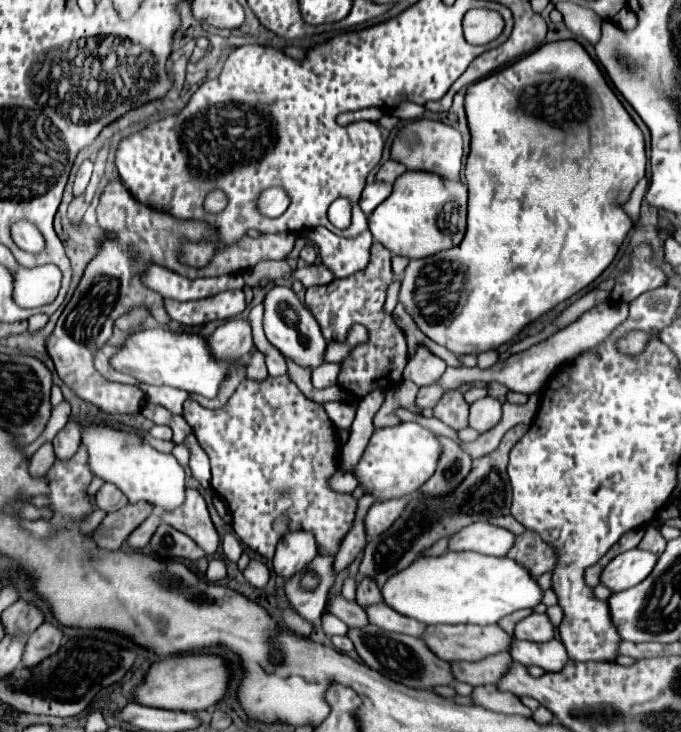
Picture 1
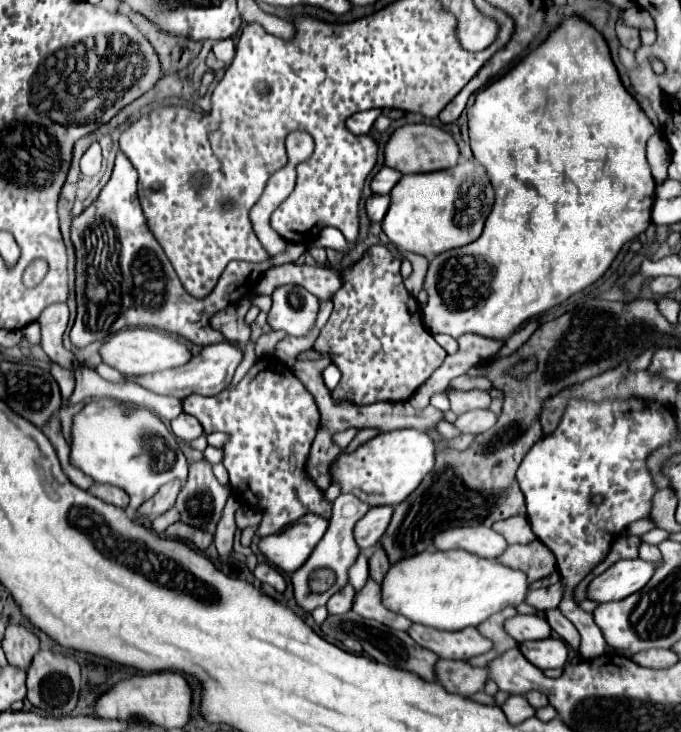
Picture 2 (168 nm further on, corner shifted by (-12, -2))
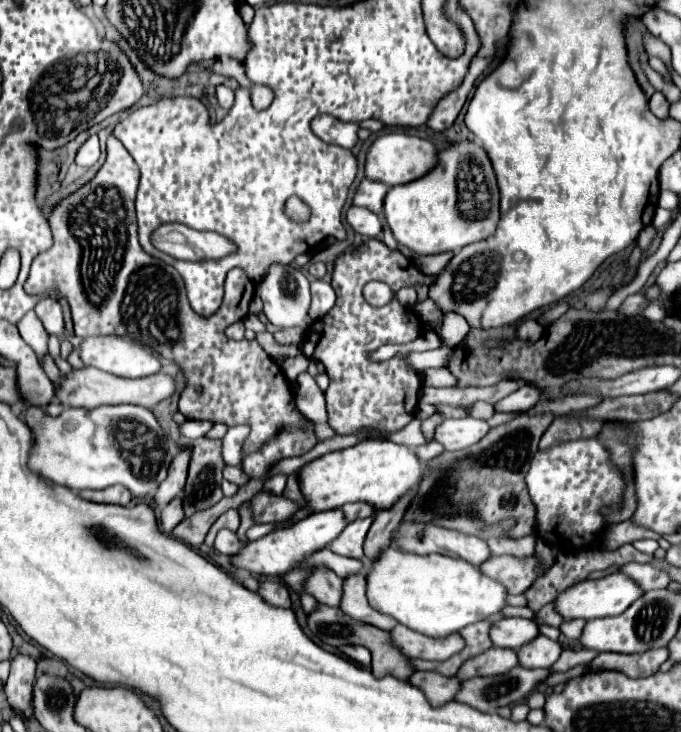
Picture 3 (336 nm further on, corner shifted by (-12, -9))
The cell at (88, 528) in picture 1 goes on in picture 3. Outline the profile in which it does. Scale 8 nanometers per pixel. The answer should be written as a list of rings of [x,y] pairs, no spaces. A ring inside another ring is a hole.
[[[120,404],[94,410],[68,408],[58,418],[46,416],[42,408],[32,408],[32,412],[26,412],[24,420],[34,432],[30,468],[72,490],[122,484],[132,492],[132,496],[144,498],[158,490],[172,464],[168,438],[154,414],[142,406]]]

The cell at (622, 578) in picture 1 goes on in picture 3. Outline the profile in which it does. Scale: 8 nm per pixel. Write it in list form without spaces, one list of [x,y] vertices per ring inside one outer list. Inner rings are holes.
[[[616,572],[610,576],[604,576],[600,580],[584,580],[572,588],[568,588],[566,592],[562,592],[556,598],[556,610],[566,618],[584,618],[584,620],[592,620],[592,618],[602,618],[602,616],[616,616],[622,614],[634,600],[638,600],[644,594],[642,586],[632,580],[632,576],[624,574],[624,572]]]

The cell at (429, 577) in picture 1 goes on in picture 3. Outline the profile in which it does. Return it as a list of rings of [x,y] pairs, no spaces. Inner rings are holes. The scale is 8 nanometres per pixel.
[[[386,548],[368,572],[368,602],[374,610],[432,638],[450,636],[462,628],[500,614],[508,604],[504,584],[484,576],[476,566],[442,554],[418,556]]]

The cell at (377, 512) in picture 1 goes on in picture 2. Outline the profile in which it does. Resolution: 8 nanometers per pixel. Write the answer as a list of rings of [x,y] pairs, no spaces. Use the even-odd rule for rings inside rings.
[[[388,505],[370,507],[368,513],[356,523],[356,529],[354,529],[356,545],[360,545],[362,551],[374,547],[376,541],[380,541],[380,537],[384,535],[384,531],[390,523],[390,517],[392,517],[392,507],[388,507]]]

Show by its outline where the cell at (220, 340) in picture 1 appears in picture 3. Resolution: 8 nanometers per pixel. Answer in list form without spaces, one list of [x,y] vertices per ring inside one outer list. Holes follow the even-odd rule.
[[[82,368],[82,370],[74,370],[72,374],[66,374],[60,390],[58,390],[58,398],[64,404],[70,404],[74,408],[98,408],[102,404],[138,404],[144,408],[154,408],[156,404],[160,404],[162,400],[172,398],[174,394],[180,394],[184,388],[182,382],[178,382],[174,376],[168,374],[152,374],[148,378],[120,378],[96,368]]]

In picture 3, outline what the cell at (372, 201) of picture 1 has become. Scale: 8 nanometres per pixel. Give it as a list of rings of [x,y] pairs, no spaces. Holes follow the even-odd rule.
[[[352,206],[346,212],[346,220],[358,234],[364,234],[364,236],[370,236],[370,238],[376,238],[382,232],[382,226],[384,226],[382,218],[378,214],[370,212],[368,208],[360,208],[360,206]]]

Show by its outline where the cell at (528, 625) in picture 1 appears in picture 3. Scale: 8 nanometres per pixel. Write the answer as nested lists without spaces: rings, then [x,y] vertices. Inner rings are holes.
[[[502,618],[492,626],[492,642],[498,648],[520,650],[524,644],[532,642],[538,636],[538,626],[526,618]]]

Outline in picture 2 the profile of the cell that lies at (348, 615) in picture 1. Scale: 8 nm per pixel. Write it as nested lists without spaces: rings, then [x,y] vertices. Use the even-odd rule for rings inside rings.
[[[348,583],[346,589],[340,589],[338,593],[334,593],[334,595],[330,597],[330,601],[326,603],[328,613],[332,613],[332,615],[340,615],[340,613],[350,611],[350,609],[352,609],[352,603],[354,603],[354,595],[356,595],[356,591],[354,591],[352,585]]]

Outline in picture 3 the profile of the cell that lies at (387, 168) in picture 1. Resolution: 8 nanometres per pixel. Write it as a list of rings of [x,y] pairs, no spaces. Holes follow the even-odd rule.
[[[362,180],[354,196],[354,206],[364,206],[376,214],[382,214],[386,192],[388,192],[388,186],[384,182]]]

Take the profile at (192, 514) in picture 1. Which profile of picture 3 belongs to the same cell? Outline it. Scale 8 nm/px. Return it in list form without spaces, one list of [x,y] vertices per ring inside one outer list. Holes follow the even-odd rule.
[[[200,438],[192,442],[192,458],[188,480],[184,488],[184,516],[192,516],[200,510],[208,510],[222,500],[222,454],[220,454],[220,440]]]

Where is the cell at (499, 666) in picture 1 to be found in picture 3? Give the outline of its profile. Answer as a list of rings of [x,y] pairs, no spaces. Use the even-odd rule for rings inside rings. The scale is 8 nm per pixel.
[[[416,672],[412,674],[410,684],[418,686],[434,708],[456,700],[456,694],[462,688],[462,682],[458,678],[442,676],[438,672]]]

